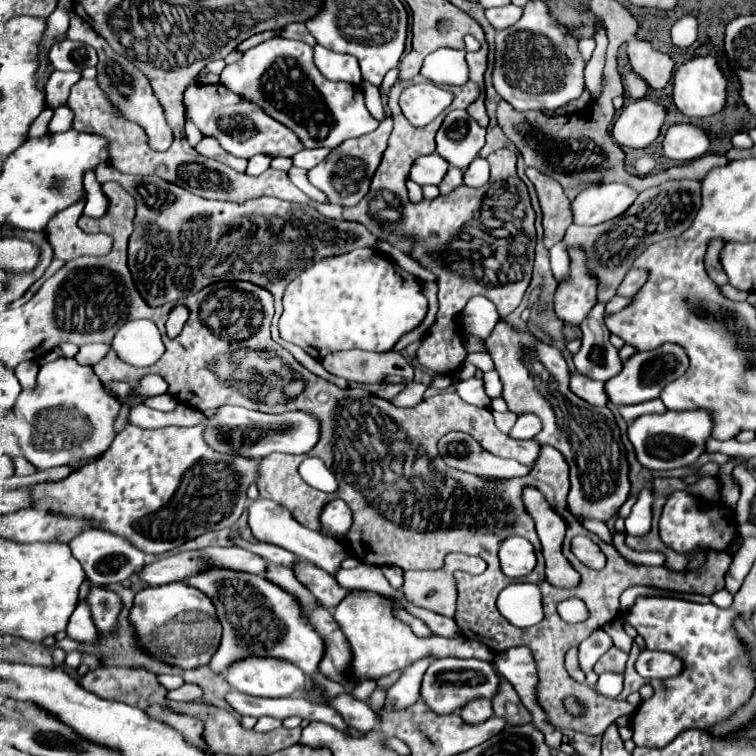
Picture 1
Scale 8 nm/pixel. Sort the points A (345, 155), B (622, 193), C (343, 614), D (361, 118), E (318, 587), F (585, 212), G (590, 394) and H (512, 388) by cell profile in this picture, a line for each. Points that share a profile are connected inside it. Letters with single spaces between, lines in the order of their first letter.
A
B F
C
D
E
G
H

